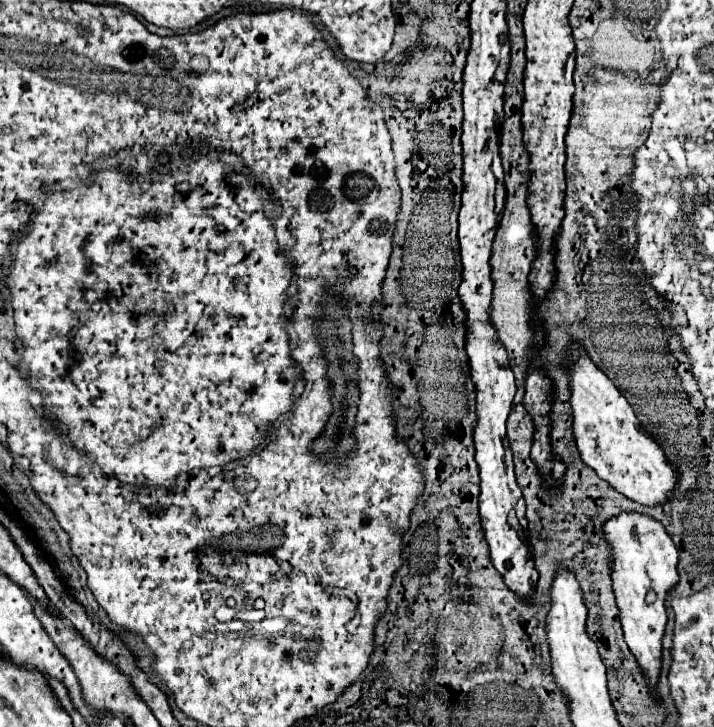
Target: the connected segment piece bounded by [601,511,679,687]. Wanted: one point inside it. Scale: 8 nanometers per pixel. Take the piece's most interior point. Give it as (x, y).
(643, 557)

